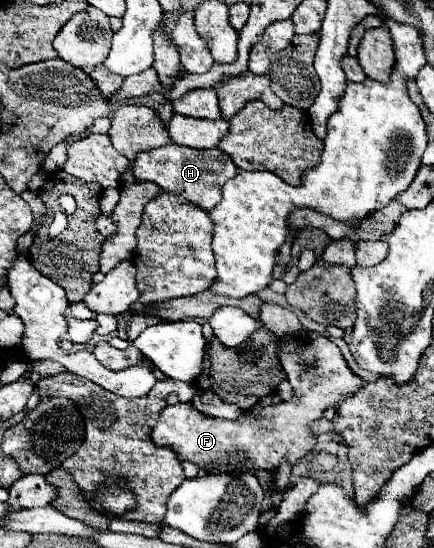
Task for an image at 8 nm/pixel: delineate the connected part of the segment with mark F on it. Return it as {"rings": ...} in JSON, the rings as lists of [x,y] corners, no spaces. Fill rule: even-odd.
{"rings":[[[306,331],[302,337],[278,337],[276,345],[282,369],[294,387],[294,397],[290,401],[274,407],[254,407],[248,417],[236,421],[206,417],[190,403],[168,405],[152,431],[154,443],[176,449],[180,459],[208,467],[208,471],[270,471],[276,469],[284,457],[296,463],[302,455],[312,451],[318,441],[312,433],[312,423],[324,417],[326,407],[336,407],[342,399],[354,395],[366,383],[352,373],[338,345],[334,345],[324,333]],[[302,359],[312,365],[300,363]]]}

